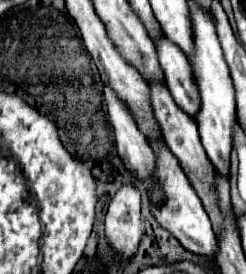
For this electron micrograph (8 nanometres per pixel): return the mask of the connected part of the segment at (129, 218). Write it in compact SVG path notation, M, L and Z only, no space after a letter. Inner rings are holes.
M123 184L109 202L105 216L105 236L109 246L123 258L131 258L141 240L141 192L133 184Z

